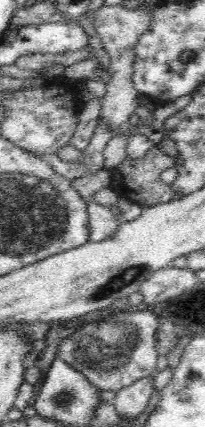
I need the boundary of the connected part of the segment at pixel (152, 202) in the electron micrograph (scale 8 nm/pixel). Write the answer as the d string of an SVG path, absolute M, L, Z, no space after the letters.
M153 144L153 147L150 147L149 151L143 157L133 159L127 156L117 167L109 169L109 174L111 174L109 186L117 191L119 197L122 196L130 199L143 208L167 203L171 201L175 193L169 184L161 181L160 176L161 173L173 167L175 167L175 158L165 153L159 145Z

